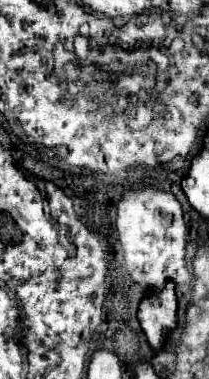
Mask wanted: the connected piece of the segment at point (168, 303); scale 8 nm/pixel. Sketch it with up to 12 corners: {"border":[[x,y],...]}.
{"border":[[175,283],[145,293],[137,311],[153,349],[177,325]]}

